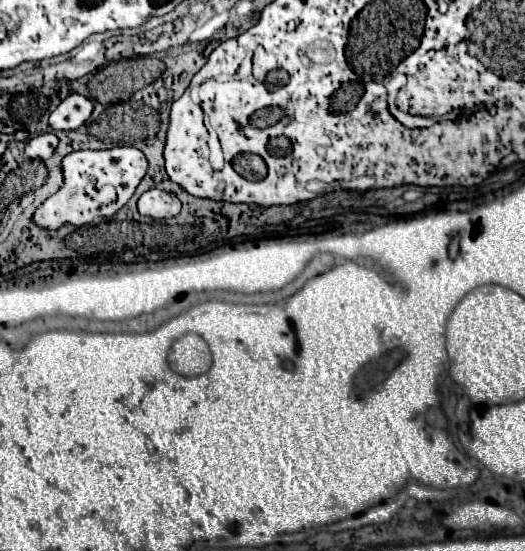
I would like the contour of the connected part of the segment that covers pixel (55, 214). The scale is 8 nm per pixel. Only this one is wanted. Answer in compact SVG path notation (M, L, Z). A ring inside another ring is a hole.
M116 146L110 150L76 150L62 158L62 188L50 196L32 216L32 222L44 230L58 230L60 226L84 226L101 217L109 219L134 194L148 170L148 160L142 150L132 146Z

